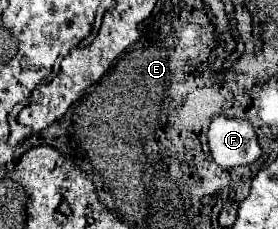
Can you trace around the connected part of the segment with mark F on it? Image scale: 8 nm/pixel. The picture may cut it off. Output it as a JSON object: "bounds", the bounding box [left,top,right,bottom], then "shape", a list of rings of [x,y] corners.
{"bounds":[207,117,261,169],"shape":[[[215,117],[207,133],[207,143],[213,161],[223,169],[249,165],[261,157],[255,129],[245,119]]]}

